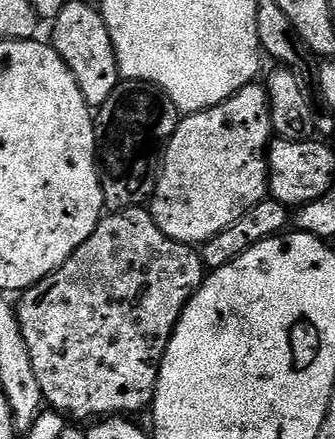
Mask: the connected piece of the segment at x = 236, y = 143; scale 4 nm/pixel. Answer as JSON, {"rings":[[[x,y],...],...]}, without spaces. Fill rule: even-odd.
{"rings":[[[255,81],[242,87],[231,99],[203,111],[187,114],[181,120],[176,133],[166,146],[166,159],[154,190],[154,198],[148,204],[156,225],[168,237],[181,243],[201,245],[228,229],[248,209],[261,199],[267,198],[270,190],[270,161],[268,152],[274,135],[270,120],[270,94],[261,82]]]}

